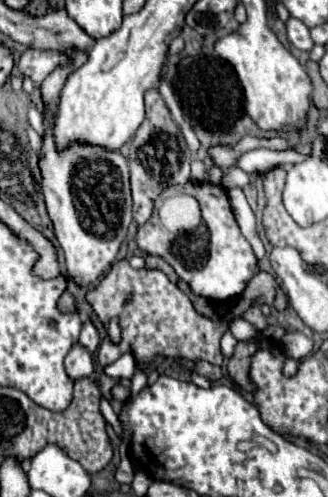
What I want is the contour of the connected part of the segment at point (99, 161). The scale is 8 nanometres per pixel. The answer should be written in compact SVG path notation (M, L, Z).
M70 49L60 51L70 57L68 65L58 65L42 83L40 93L44 101L44 135L38 153L40 167L40 187L46 201L48 215L54 223L56 239L66 257L68 275L80 283L96 281L110 265L114 263L118 249L128 233L132 223L132 199L130 199L130 183L128 183L128 159L120 151L112 151L100 145L72 141L68 147L58 149L56 137L48 133L54 127L60 93L68 79L68 75L80 69L88 61L88 51Z

